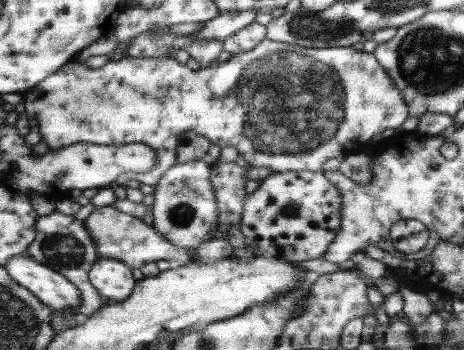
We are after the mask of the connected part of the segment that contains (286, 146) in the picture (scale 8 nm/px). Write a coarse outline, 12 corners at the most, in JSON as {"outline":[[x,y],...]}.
{"outline":[[263,39],[68,62],[24,95],[49,151],[194,132],[319,171],[403,125],[374,53]]}

